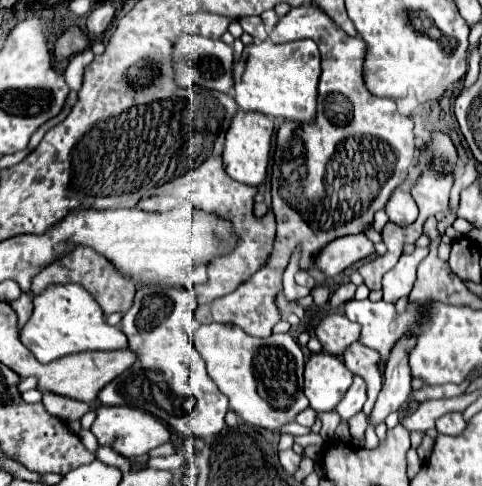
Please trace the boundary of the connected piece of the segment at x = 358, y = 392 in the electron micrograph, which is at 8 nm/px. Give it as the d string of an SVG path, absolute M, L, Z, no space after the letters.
M355 376L351 388L347 390L347 396L337 404L335 412L337 412L343 420L349 420L349 418L353 418L357 412L361 412L365 400L367 400L367 384L365 384L363 378Z

